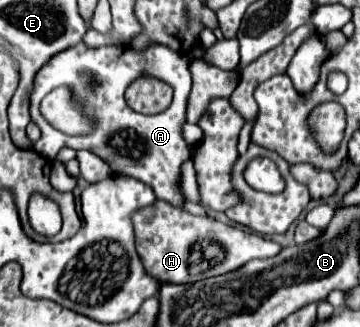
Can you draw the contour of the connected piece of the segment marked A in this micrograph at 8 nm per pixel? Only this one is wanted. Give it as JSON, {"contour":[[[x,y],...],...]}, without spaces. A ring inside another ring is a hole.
{"contour":[[[77,43],[53,57],[49,65],[41,67],[41,73],[35,75],[33,93],[29,95],[31,105],[31,121],[41,129],[41,139],[35,143],[35,151],[47,159],[53,159],[59,149],[71,147],[75,151],[89,149],[97,153],[113,173],[125,173],[147,183],[157,199],[169,201],[175,207],[181,207],[185,197],[179,189],[179,167],[185,159],[189,159],[187,143],[181,137],[181,125],[185,123],[185,107],[191,91],[191,75],[189,75],[189,57],[185,53],[175,53],[165,45],[149,45],[143,51],[133,47],[89,47],[85,43]],[[139,77],[153,77],[165,81],[173,87],[173,103],[167,111],[159,115],[141,115],[135,113],[125,103],[125,89],[137,81]],[[55,87],[69,87],[73,97],[79,103],[81,113],[93,121],[93,131],[79,137],[65,135],[53,129],[41,115],[39,103],[41,99],[53,91]]]}

